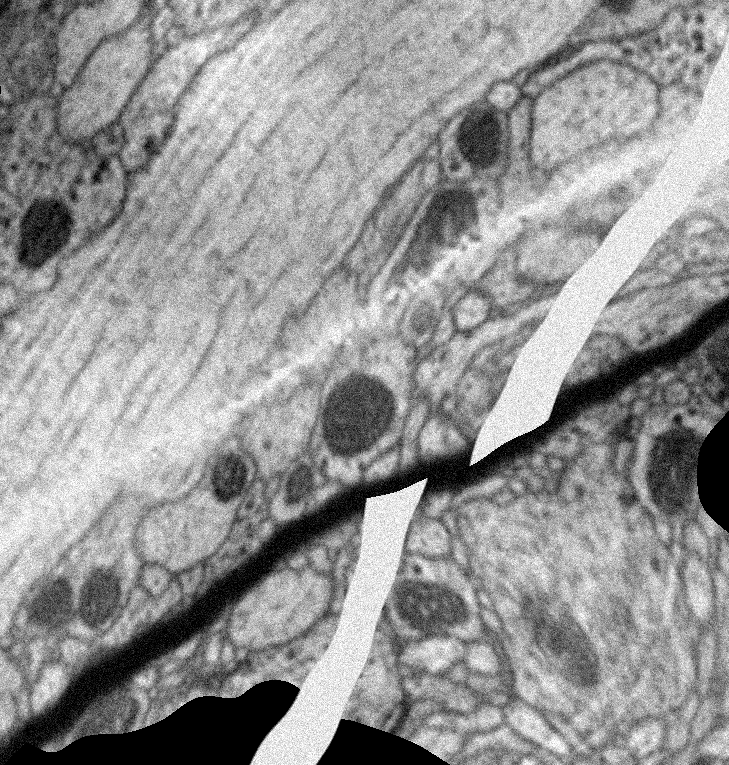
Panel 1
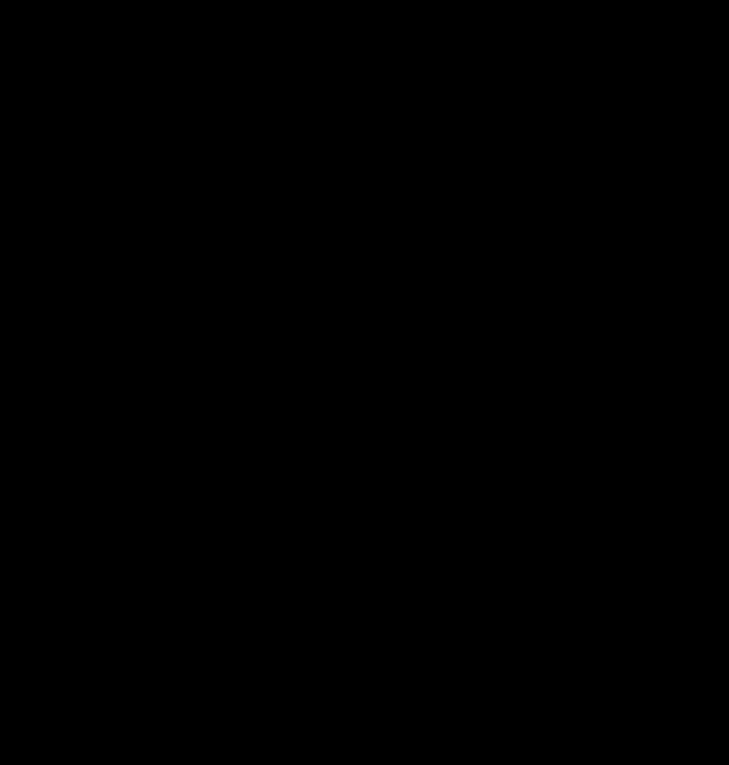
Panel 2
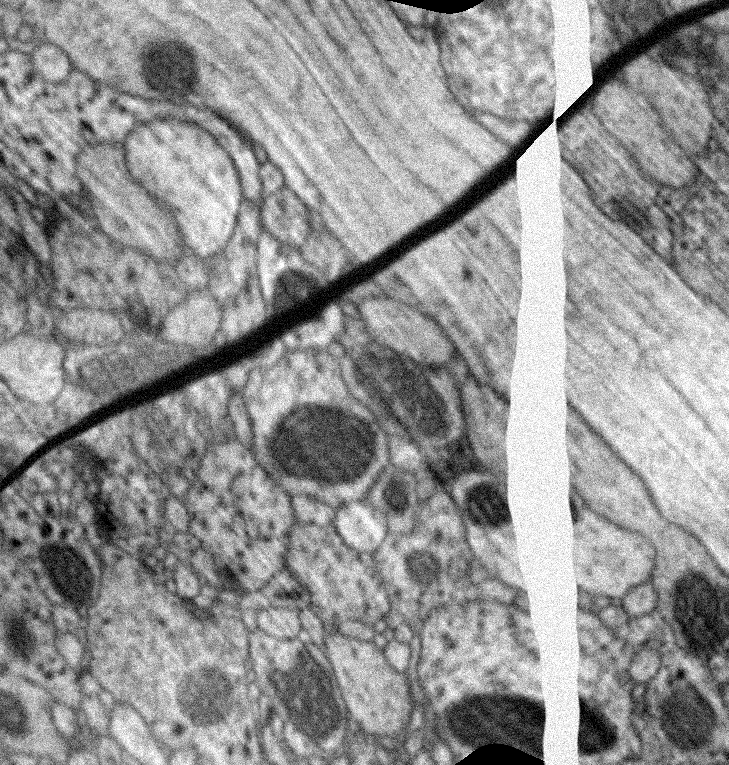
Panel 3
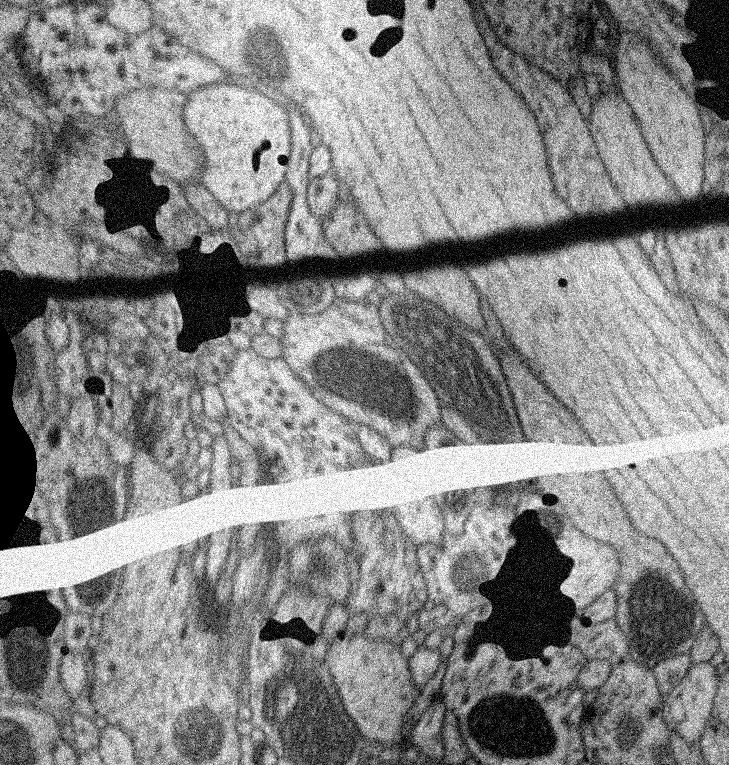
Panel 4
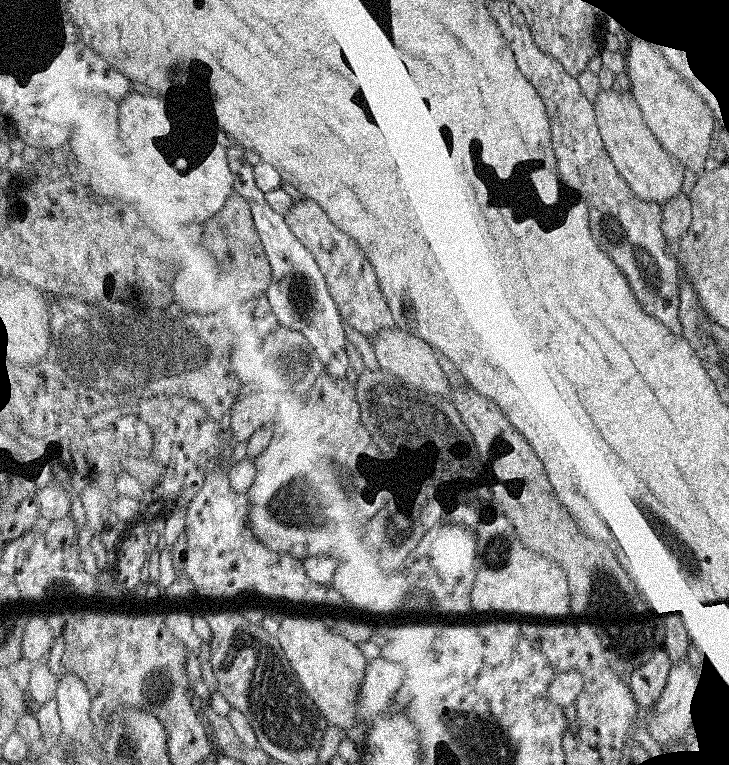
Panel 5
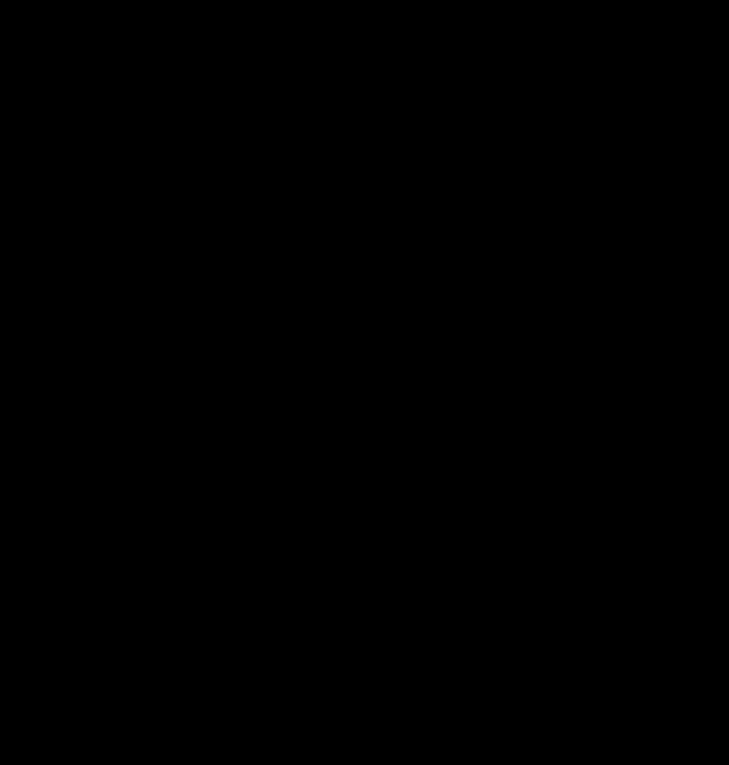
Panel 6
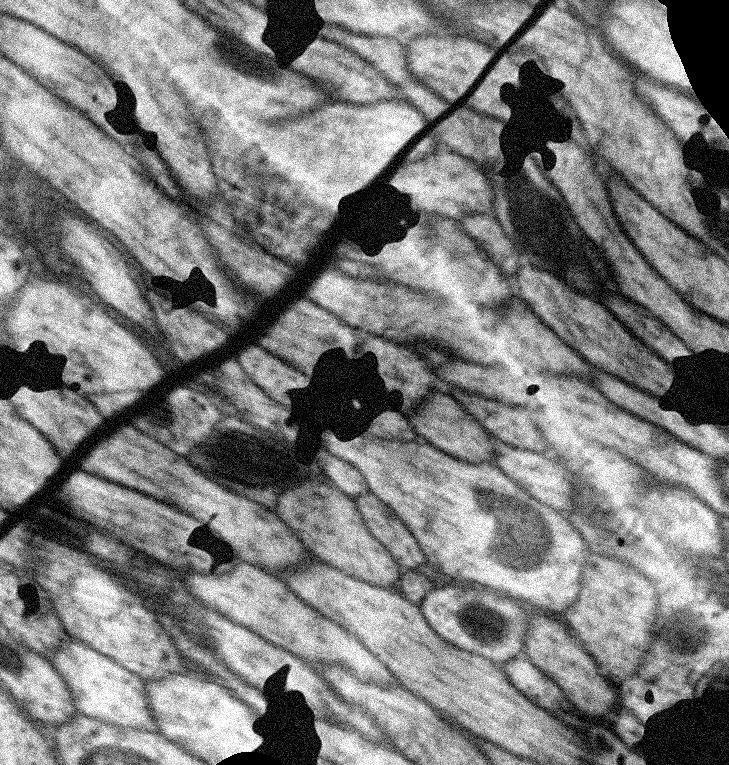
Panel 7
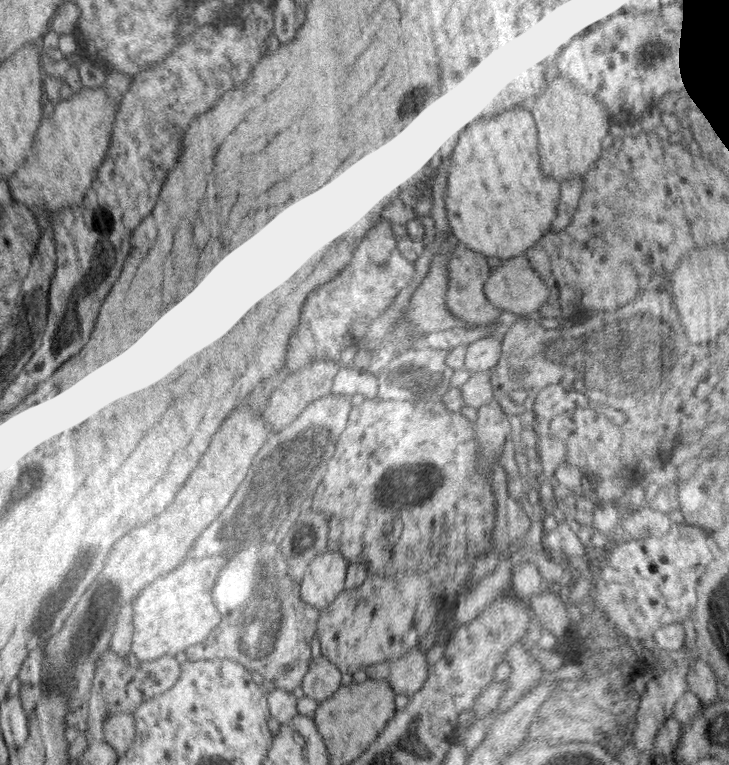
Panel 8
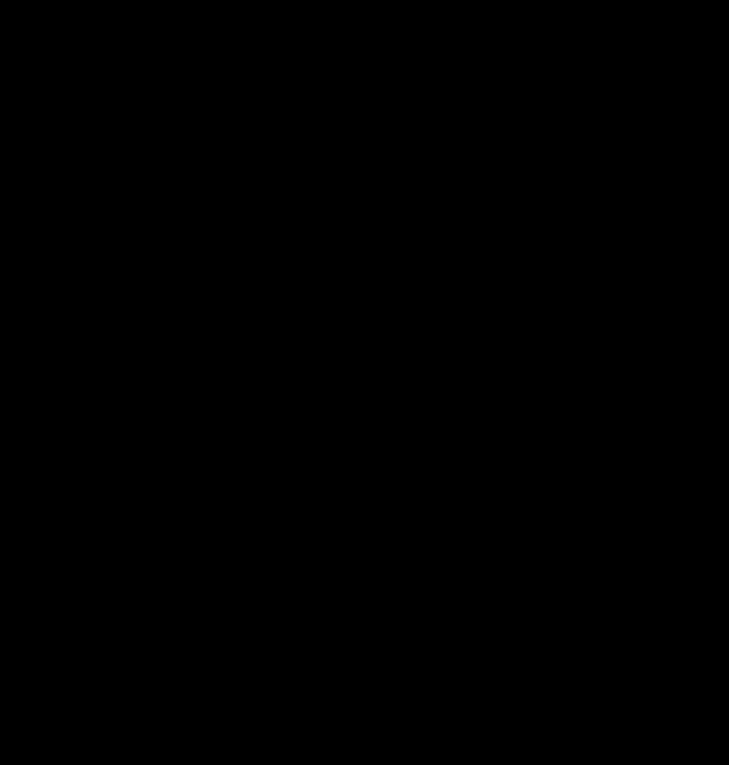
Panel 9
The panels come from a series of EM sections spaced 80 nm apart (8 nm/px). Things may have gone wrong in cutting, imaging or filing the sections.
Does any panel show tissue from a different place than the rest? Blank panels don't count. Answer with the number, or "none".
7

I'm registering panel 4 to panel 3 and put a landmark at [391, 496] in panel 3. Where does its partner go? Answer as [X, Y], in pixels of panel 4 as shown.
[454, 502]

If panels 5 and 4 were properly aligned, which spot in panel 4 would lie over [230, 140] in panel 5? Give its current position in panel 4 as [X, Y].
[303, 123]

